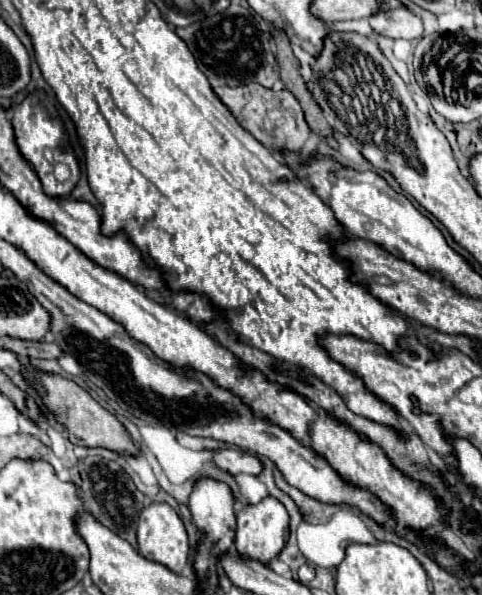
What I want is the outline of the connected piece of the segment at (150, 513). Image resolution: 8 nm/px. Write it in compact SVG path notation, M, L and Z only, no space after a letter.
M153 503L141 511L139 525L137 525L137 543L139 543L139 553L145 559L163 563L165 567L169 567L175 573L181 573L187 565L187 555L189 555L187 531L179 515L167 503Z

